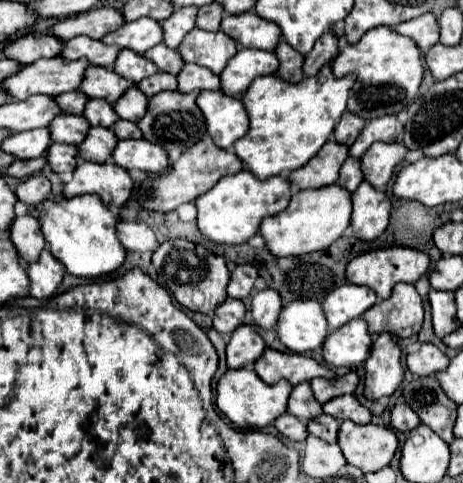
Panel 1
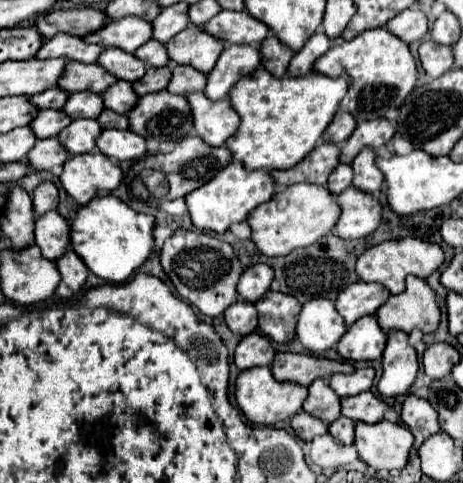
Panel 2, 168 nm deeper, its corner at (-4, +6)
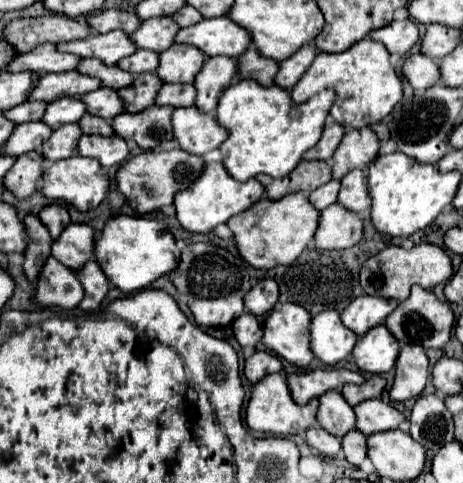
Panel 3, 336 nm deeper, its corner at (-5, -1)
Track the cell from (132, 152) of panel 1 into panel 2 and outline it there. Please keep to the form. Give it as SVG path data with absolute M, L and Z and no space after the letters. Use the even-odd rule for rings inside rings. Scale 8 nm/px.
M105 129L97 139L97 149L107 155L111 161L139 161L149 155L147 141L131 131Z

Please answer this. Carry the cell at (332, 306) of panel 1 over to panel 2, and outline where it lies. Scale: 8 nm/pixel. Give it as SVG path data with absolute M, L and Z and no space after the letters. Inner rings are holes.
M357 281L343 289L335 301L335 309L345 319L345 325L353 325L363 315L373 315L389 297L389 291L379 283Z

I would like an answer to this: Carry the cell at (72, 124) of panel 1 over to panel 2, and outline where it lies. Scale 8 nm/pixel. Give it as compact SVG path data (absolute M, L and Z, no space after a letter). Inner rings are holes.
M45 109L39 111L39 115L31 121L31 129L39 139L47 139L47 137L57 137L63 131L63 127L67 127L71 121L73 117L67 117L67 113L63 111Z

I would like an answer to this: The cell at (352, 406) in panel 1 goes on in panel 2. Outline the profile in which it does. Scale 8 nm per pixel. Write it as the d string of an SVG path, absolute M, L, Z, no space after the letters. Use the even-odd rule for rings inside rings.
M371 391L343 397L341 399L341 415L353 419L353 421L363 421L363 423L379 423L383 419L383 413L387 409L387 403L375 397Z

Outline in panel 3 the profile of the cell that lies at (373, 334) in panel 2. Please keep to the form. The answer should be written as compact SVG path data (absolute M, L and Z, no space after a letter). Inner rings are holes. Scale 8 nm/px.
M384 324L372 328L364 338L360 338L352 352L356 366L362 372L370 374L390 372L396 364L398 354L398 340L392 336L392 332L388 332Z

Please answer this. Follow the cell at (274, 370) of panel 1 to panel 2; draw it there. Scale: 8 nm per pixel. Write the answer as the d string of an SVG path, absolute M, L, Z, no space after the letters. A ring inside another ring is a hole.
M275 353L275 361L271 363L271 373L277 381L293 381L293 383L301 383L301 385L309 385L311 381L315 381L317 377L331 377L335 373L353 373L355 367L347 361L331 361L325 357L315 357L315 355L307 355L307 353Z

